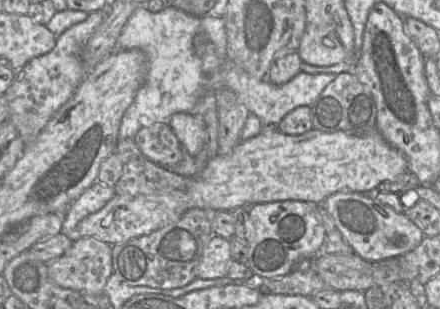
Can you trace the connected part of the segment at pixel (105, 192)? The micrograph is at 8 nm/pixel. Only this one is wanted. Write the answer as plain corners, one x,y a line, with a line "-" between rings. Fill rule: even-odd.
96,181
66,210
66,217
61,233
72,241
79,239
77,225
90,214
102,209
115,196
115,187

